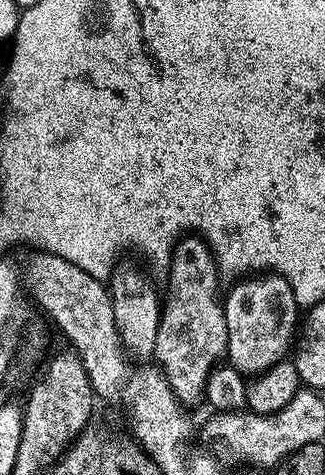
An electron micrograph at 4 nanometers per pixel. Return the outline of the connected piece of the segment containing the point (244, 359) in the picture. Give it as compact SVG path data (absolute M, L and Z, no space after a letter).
M258 273L235 283L238 284L234 292L224 299L228 321L226 359L241 375L262 375L291 354L300 327L300 308L292 293L292 285L288 285L282 275Z

